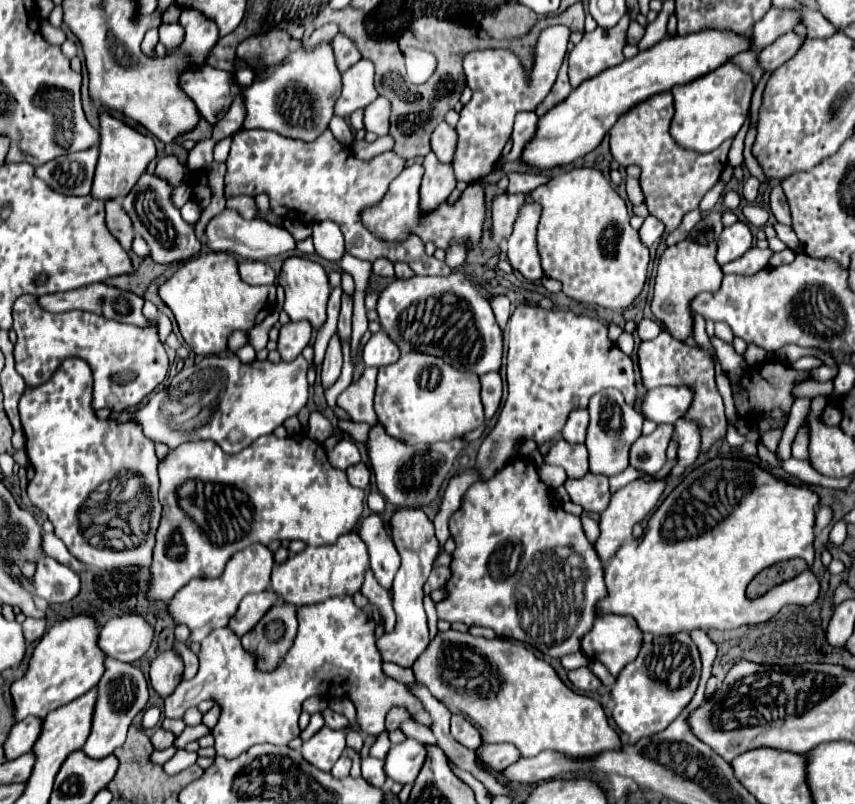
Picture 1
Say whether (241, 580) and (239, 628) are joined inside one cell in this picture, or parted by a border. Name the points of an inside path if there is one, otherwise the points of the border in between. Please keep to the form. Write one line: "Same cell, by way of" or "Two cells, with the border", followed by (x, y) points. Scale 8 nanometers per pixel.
Two cells, with the border (231, 618), (235, 615), (235, 612), (238, 610), (241, 600), (245, 596), (248, 596), (249, 594), (258, 594), (266, 591), (266, 589), (270, 589)

